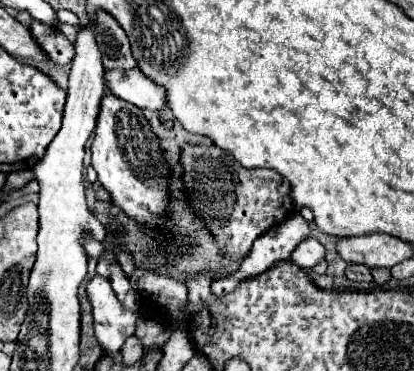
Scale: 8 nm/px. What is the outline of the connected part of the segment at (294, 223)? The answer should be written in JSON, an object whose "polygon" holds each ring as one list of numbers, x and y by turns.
{"polygon":[[292,215,292,217,290,217,286,223,282,223,278,229,272,229,270,233,264,233,262,237,258,237,258,239,254,241,254,245,252,245,248,257,240,263,240,269,238,269,234,275,224,277,224,279,216,279,216,281,210,285,212,293,214,293,216,297,222,297,222,295,226,295,226,293,232,293,242,281,246,281,246,279,250,279,250,277,258,277,258,275,262,275,262,273,266,273,268,269,272,269,276,263,290,259,290,255,292,255,292,251,296,249,296,245,298,245,300,241,304,241,308,235,310,235,310,223,308,223,302,215]]}

